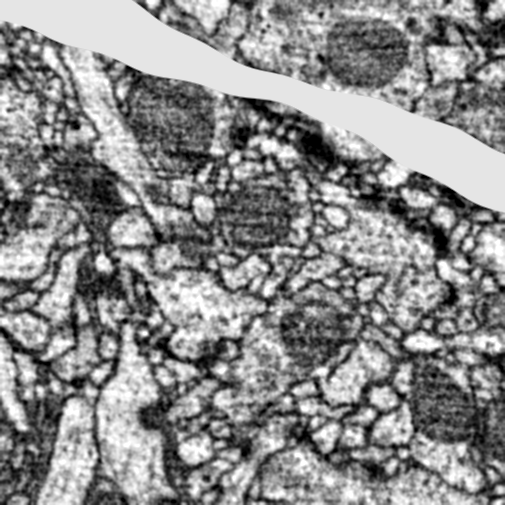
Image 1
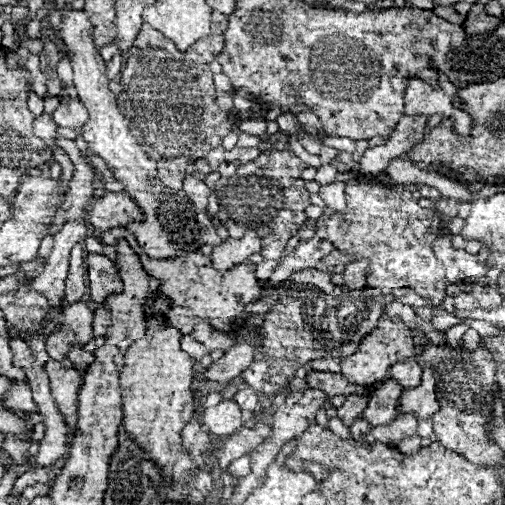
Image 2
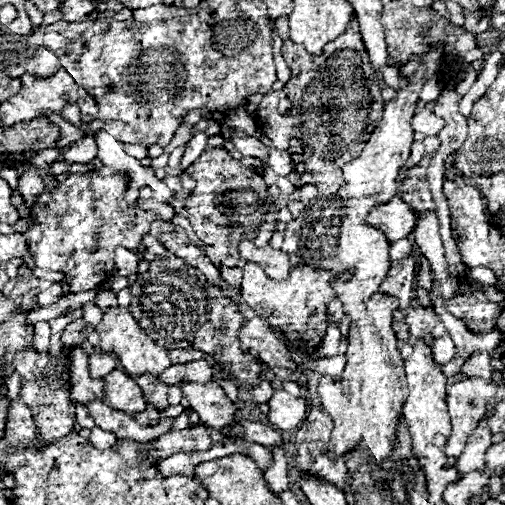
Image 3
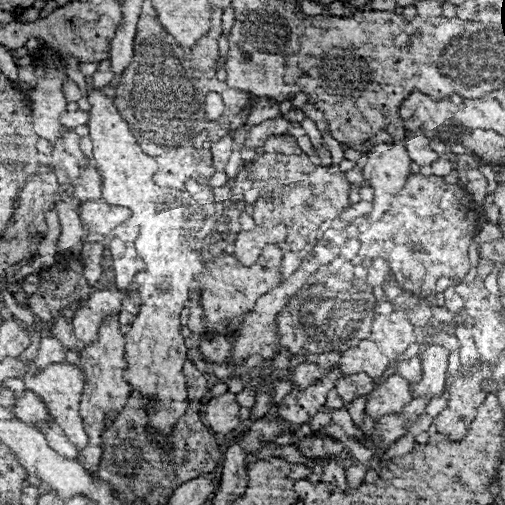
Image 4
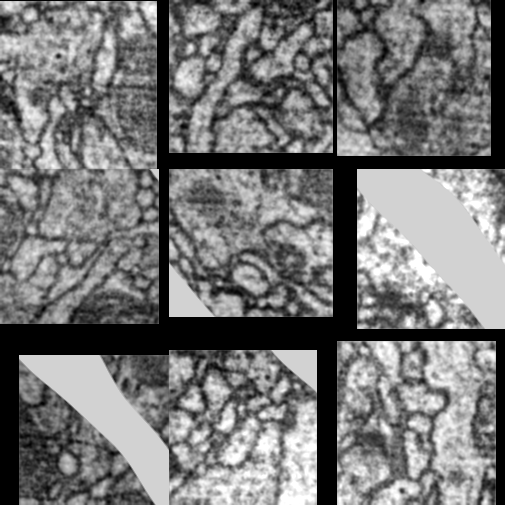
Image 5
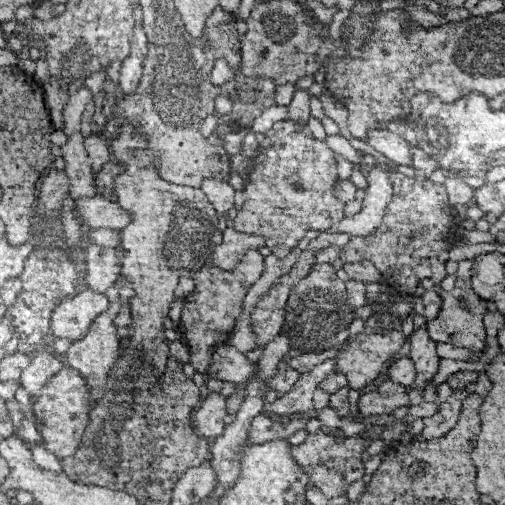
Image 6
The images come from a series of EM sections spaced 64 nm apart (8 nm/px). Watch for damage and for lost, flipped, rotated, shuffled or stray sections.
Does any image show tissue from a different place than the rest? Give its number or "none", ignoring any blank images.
none

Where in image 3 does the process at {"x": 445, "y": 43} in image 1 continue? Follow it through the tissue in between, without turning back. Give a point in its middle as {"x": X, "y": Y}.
{"x": 38, "y": 96}

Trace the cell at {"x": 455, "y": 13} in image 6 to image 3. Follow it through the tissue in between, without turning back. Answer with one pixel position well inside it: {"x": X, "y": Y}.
{"x": 75, "y": 6}

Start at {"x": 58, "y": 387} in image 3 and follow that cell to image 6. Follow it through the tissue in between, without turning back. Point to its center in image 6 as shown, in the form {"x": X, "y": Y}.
{"x": 446, "y": 418}

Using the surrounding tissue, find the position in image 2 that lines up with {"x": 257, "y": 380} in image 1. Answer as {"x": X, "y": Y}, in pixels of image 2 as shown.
{"x": 281, "y": 354}

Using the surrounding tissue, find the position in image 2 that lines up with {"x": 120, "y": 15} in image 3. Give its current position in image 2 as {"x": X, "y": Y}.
{"x": 378, "y": 8}

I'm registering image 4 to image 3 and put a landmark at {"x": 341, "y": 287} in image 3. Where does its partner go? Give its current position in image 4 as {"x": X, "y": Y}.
{"x": 187, "y": 270}

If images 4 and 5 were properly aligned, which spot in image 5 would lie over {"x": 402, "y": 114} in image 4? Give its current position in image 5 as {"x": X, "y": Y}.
{"x": 266, "y": 237}

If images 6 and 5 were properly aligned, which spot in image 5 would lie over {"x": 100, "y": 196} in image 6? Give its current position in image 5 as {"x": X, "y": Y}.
{"x": 409, "y": 383}

